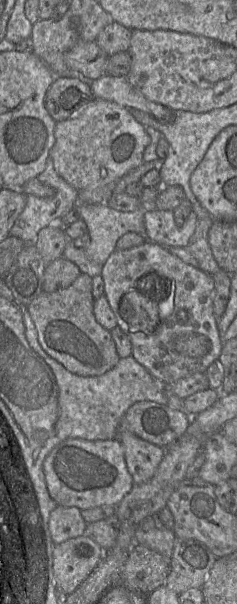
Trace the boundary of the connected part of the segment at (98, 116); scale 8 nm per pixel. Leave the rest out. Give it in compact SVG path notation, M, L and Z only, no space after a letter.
M96 98L76 115L56 122L54 137L55 142L48 157L53 160L57 174L77 190L94 189L116 183L122 176L143 163L143 152L151 143L145 127L134 118L128 108Z

